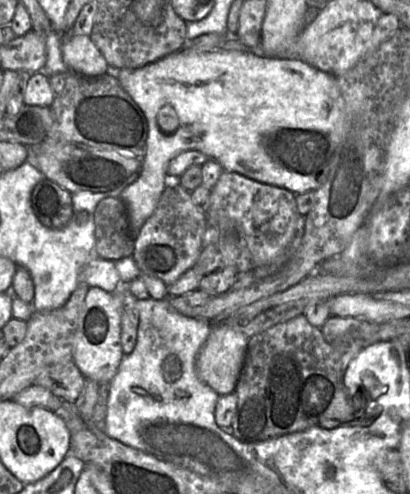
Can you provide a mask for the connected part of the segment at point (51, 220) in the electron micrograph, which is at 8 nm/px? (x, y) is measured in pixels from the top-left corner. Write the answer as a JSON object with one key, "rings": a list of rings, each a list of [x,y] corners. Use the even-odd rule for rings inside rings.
{"rings":[[[48,178],[35,186],[31,202],[38,220],[49,228],[62,229],[73,218],[72,193]]]}

